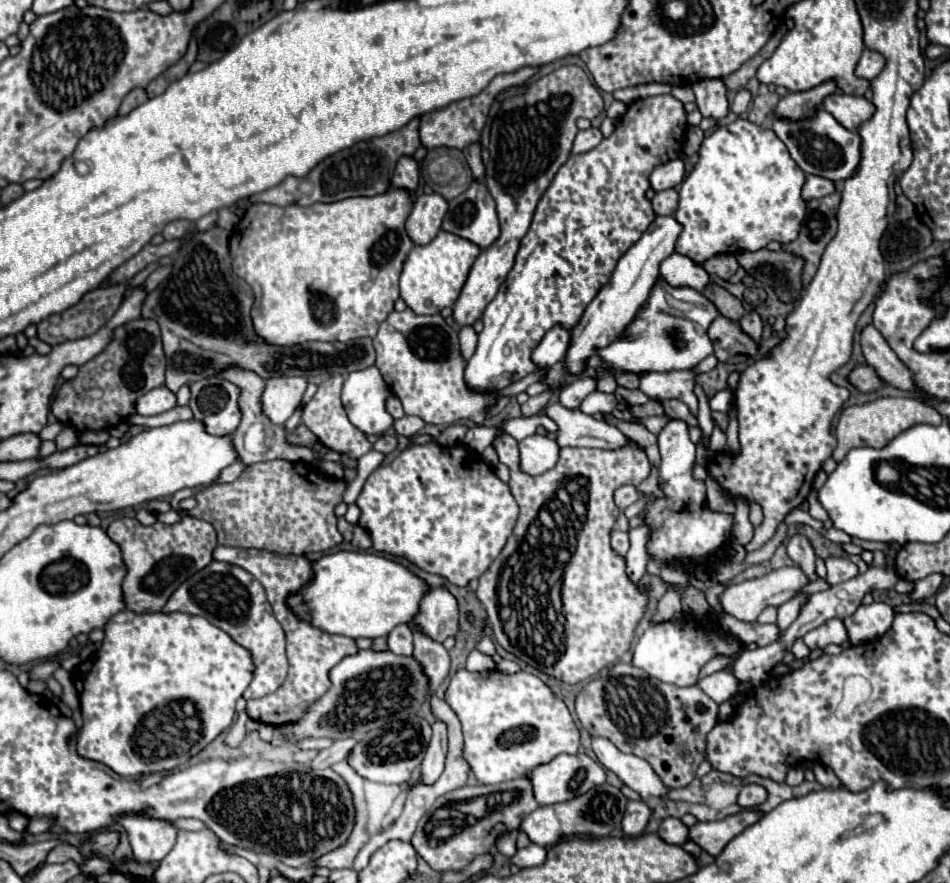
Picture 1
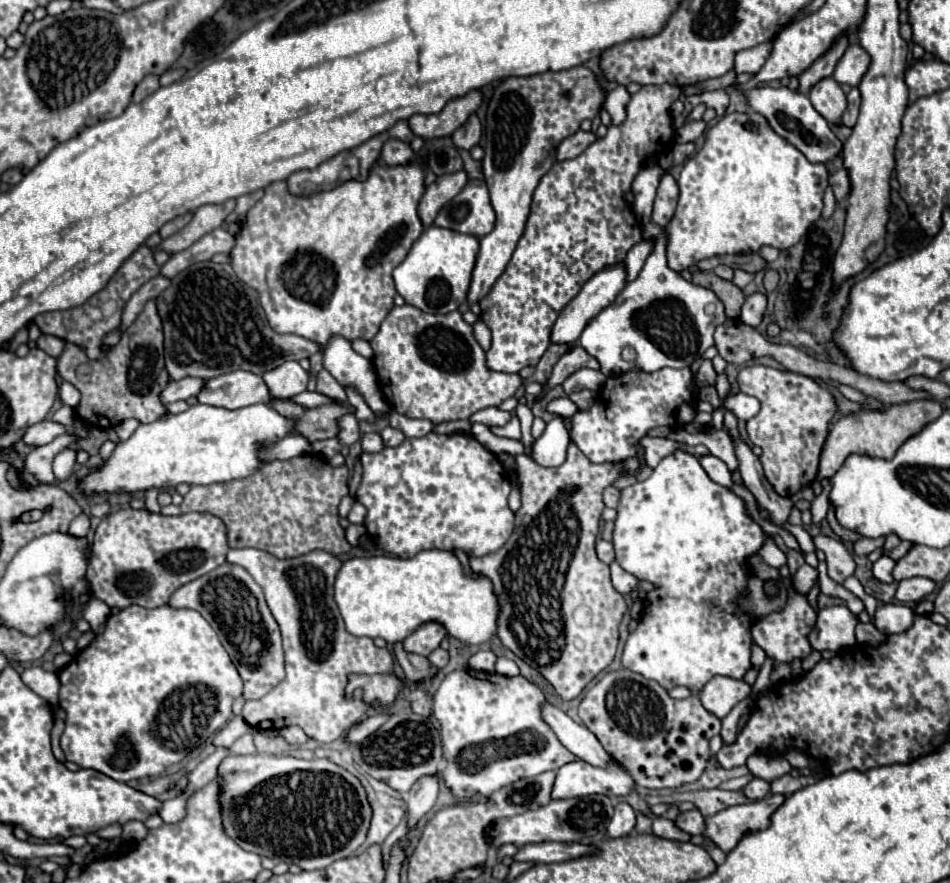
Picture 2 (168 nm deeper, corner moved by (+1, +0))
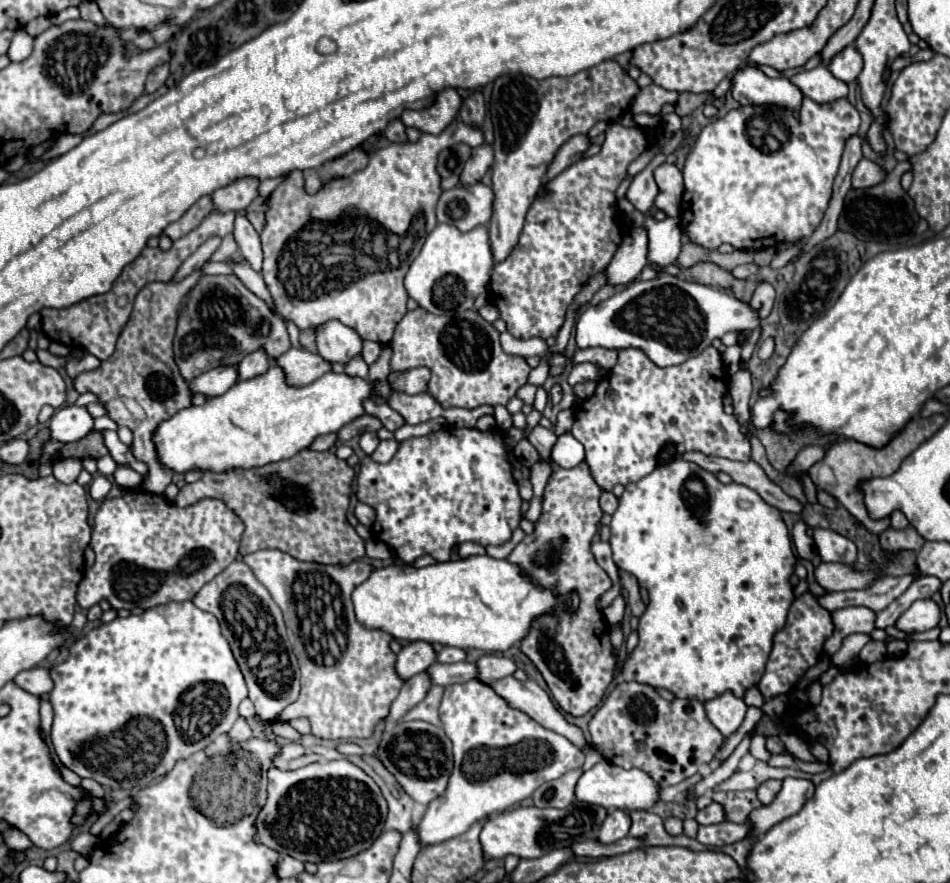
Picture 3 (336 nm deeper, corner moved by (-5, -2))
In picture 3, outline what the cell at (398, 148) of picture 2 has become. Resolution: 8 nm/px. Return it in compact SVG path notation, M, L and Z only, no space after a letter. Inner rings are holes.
M392 120L386 130L384 130L384 136L388 142L406 142L406 126L402 124L402 120Z

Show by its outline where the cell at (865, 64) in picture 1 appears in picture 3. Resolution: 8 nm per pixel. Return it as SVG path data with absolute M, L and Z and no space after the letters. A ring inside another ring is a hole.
M846 46L840 54L836 54L836 58L830 62L828 70L842 82L850 84L858 78L858 74L862 72L864 60L862 54L854 48L854 46Z

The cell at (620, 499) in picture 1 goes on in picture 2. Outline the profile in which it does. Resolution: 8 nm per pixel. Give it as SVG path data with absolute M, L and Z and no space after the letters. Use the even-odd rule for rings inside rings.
M608 486L602 494L602 500L604 500L604 506L608 508L616 508L618 506L618 500L620 500L620 490L614 488L614 486Z

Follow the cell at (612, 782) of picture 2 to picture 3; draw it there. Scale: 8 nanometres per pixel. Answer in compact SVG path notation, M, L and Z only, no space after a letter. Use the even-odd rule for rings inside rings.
M602 760L594 764L590 770L582 772L576 782L576 800L604 806L604 808L620 808L620 810L648 810L658 800L658 786L644 774L642 770L624 770L620 766L612 766Z

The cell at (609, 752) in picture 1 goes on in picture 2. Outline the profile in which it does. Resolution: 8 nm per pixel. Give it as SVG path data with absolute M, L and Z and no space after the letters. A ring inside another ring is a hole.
M550 702L542 704L540 708L542 720L554 730L558 740L580 760L592 764L592 766L606 766L612 758L606 754L606 750L600 746L596 736L582 724L576 724L568 714L564 714L560 708L552 706Z

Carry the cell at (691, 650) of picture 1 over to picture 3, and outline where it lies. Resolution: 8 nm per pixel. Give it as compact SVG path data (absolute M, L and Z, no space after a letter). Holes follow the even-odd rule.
M674 458L668 466L658 466L652 474L648 474L640 482L632 482L626 486L624 494L620 496L620 506L612 514L610 528L612 528L610 546L612 546L616 566L624 572L634 574L640 582L640 586L644 586L650 594L650 602L646 606L646 612L640 616L640 624L638 624L640 642L630 652L630 656L626 658L626 662L622 666L622 680L626 680L626 682L636 680L636 682L650 684L654 688L666 688L676 698L696 698L700 702L708 702L726 690L732 690L736 696L744 696L744 692L762 678L768 654L772 650L772 636L784 626L788 608L794 600L792 586L790 586L790 574L794 572L796 556L792 552L792 540L790 540L790 534L786 530L786 524L784 524L780 512L776 508L768 506L748 486L742 486L736 482L722 484L712 472L706 472L704 468L696 466L694 462Z

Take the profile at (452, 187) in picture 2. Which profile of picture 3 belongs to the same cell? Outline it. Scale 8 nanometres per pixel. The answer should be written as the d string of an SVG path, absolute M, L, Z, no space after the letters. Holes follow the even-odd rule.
M482 144L472 150L470 160L466 162L462 174L460 174L460 186L472 186L480 182L480 178L486 174L486 170L492 164L492 148L488 144Z

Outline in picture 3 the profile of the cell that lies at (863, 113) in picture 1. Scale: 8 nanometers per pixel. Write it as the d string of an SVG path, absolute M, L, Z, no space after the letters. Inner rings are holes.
M816 66L810 72L798 72L790 78L804 96L812 98L818 104L832 104L840 98L848 96L848 86L832 76L832 72L826 66Z

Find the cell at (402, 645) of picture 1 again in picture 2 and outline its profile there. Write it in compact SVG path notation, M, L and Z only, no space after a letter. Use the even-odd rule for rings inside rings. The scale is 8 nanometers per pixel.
M400 642L394 644L394 656L396 656L398 664L402 666L408 682L422 682L426 678L436 678L438 676L438 672L434 672L434 668L430 668L430 662L424 656L404 652Z

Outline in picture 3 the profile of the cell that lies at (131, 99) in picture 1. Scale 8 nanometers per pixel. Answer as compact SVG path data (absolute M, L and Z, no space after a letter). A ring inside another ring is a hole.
M168 64L156 66L156 68L148 74L148 80L146 80L146 94L154 94L160 86L164 86L166 78L168 78Z

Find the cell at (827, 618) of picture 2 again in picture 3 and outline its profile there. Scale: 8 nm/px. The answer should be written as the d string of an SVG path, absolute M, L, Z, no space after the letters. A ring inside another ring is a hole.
M848 606L832 612L832 622L834 622L834 634L824 642L824 652L834 654L840 650L842 640L854 632L864 632L870 634L874 628L876 614L864 606Z

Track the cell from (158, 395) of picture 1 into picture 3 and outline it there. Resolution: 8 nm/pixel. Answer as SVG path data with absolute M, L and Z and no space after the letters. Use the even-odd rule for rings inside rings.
M220 366L216 370L208 370L200 374L198 378L188 382L188 388L192 394L204 394L204 396L220 396L228 388L236 384L238 370L234 366Z

